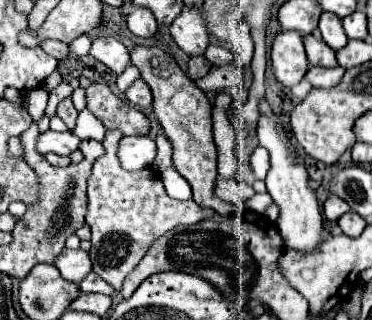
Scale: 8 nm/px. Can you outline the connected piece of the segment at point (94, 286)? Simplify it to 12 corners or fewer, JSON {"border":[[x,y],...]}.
{"border":[[90,271],[80,281],[82,293],[112,295],[114,287]]}

